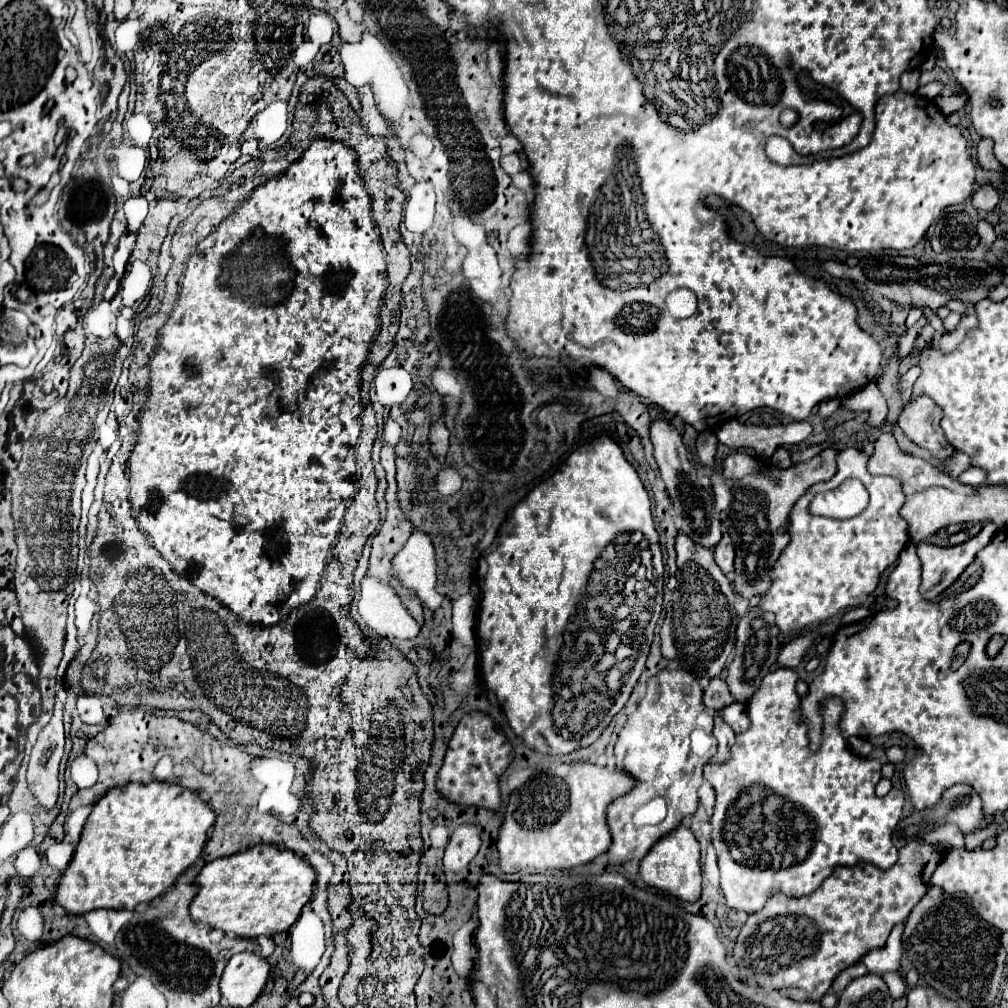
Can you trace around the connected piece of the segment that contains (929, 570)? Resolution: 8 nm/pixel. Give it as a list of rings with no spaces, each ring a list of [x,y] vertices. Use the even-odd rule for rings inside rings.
[[[986,523],[984,529],[982,529],[976,537],[972,537],[972,539],[968,539],[966,543],[960,543],[960,545],[956,545],[956,547],[938,547],[938,545],[920,541],[920,543],[918,543],[918,557],[920,557],[920,561],[922,561],[920,595],[922,595],[924,599],[934,599],[934,597],[938,597],[944,589],[948,589],[948,587],[960,577],[960,573],[974,561],[976,553],[990,543],[990,539],[996,535],[996,531],[998,531],[998,525],[996,525],[996,523]]]

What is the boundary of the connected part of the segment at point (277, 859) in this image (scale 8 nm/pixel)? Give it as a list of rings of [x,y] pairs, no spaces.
[[[254,845],[242,853],[216,859],[208,863],[198,875],[198,895],[190,905],[190,915],[198,923],[208,923],[214,929],[226,933],[236,933],[238,937],[256,939],[260,935],[276,935],[288,931],[290,925],[300,917],[302,907],[312,897],[312,887],[316,883],[316,871],[310,863],[298,857],[290,849],[280,849],[278,845]]]

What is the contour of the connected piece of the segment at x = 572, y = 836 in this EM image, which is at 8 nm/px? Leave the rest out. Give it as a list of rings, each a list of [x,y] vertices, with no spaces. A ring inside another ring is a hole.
[[[562,763],[536,773],[510,795],[498,837],[500,869],[504,873],[544,873],[552,869],[572,869],[606,853],[612,845],[612,835],[606,825],[606,807],[616,797],[626,795],[634,785],[636,781],[624,771],[610,771],[592,763]]]

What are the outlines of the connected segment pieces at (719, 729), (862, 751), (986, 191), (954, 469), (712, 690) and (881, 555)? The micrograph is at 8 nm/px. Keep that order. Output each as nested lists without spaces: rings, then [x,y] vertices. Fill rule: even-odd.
[[[714,715],[714,737],[718,739],[718,751],[714,757],[710,757],[708,763],[724,763],[726,759],[730,759],[730,747],[734,745],[734,731],[718,715]]]
[[[850,737],[848,739],[848,745],[860,757],[868,757],[870,751],[872,751],[872,743],[870,741],[864,741],[864,739],[858,739],[858,737]]]
[[[986,183],[986,185],[982,185],[978,191],[974,191],[972,193],[972,205],[976,207],[976,209],[982,209],[982,211],[992,211],[994,207],[996,207],[996,203],[998,203],[998,191],[990,185],[990,183]]]
[[[954,453],[954,457],[950,457],[948,463],[944,463],[944,469],[952,475],[952,477],[958,477],[962,471],[966,471],[970,467],[970,457],[964,455],[964,453]]]
[[[720,677],[712,679],[710,685],[704,689],[704,705],[706,705],[706,709],[710,713],[714,713],[714,711],[724,709],[730,703],[734,703],[734,697],[730,695],[728,685]]]
[[[856,447],[842,449],[838,453],[838,473],[830,481],[812,485],[796,501],[790,513],[792,539],[774,563],[770,571],[772,585],[762,599],[762,609],[776,615],[776,625],[782,633],[802,629],[810,623],[824,623],[846,607],[860,607],[878,587],[884,569],[896,563],[900,551],[910,541],[908,523],[900,517],[900,507],[906,501],[902,481],[894,477],[870,475],[866,469],[868,459],[870,455]],[[823,491],[828,493],[819,493]],[[810,499],[814,501],[810,503]],[[810,513],[822,517],[814,517]]]

